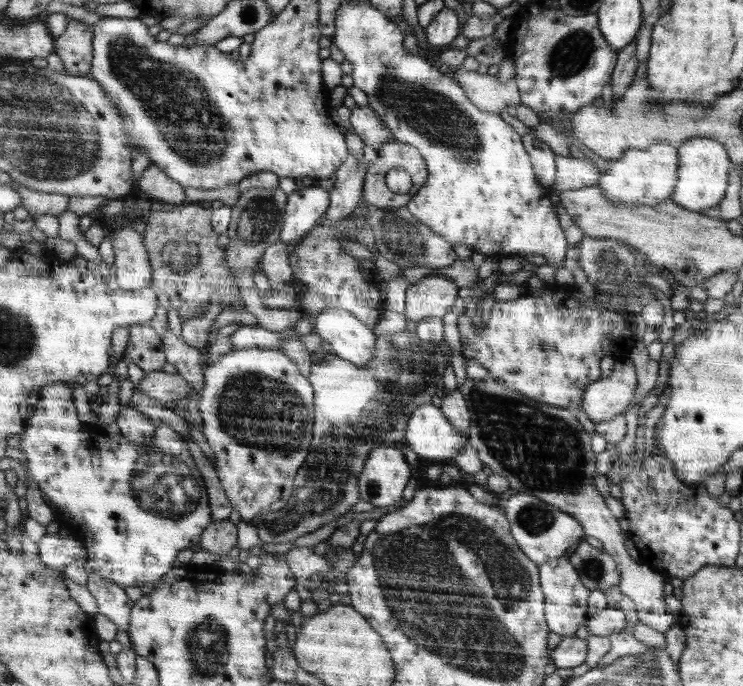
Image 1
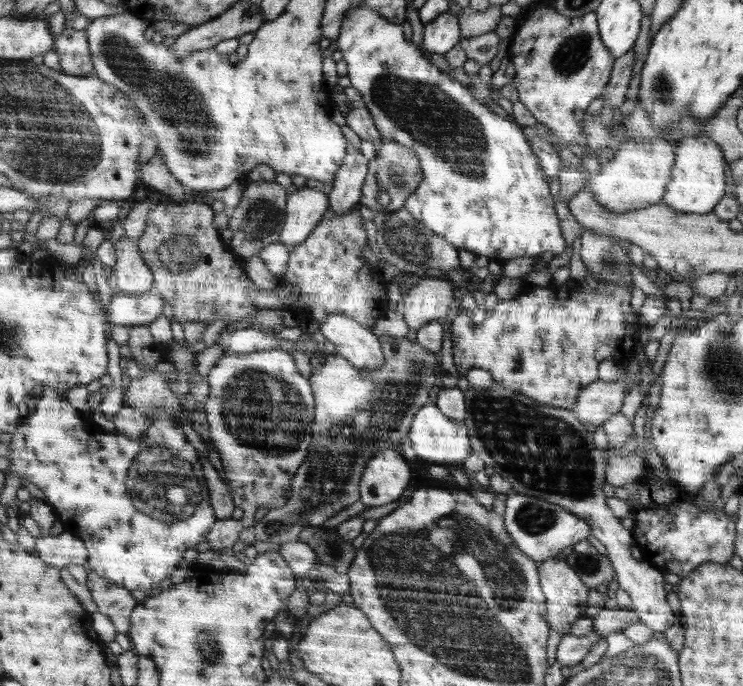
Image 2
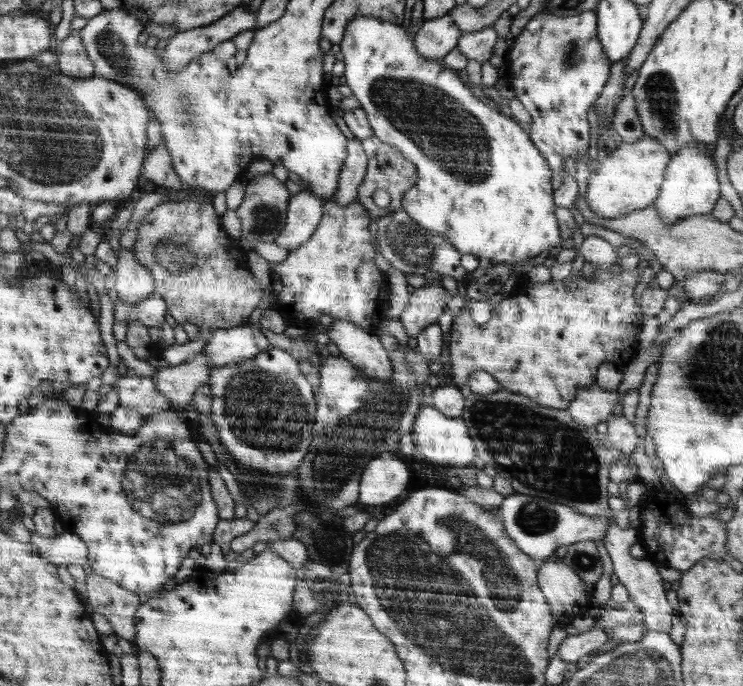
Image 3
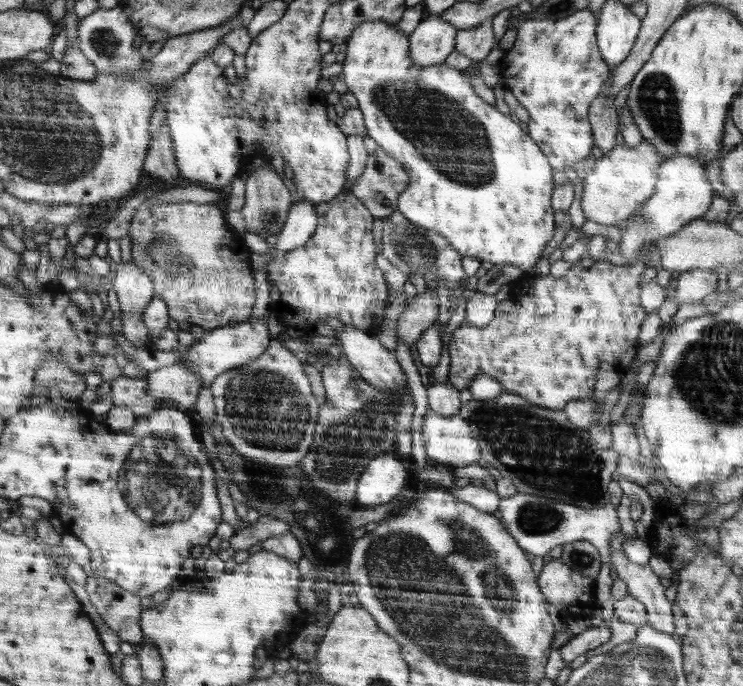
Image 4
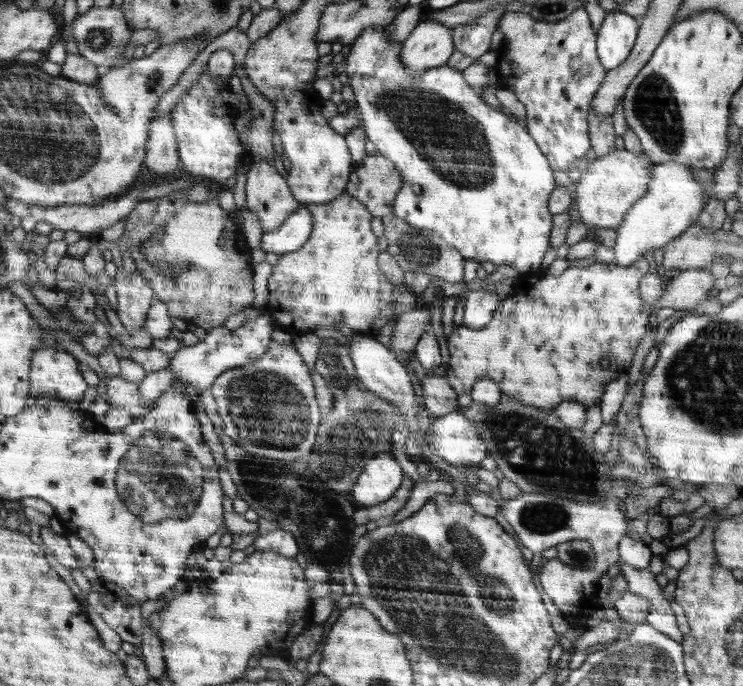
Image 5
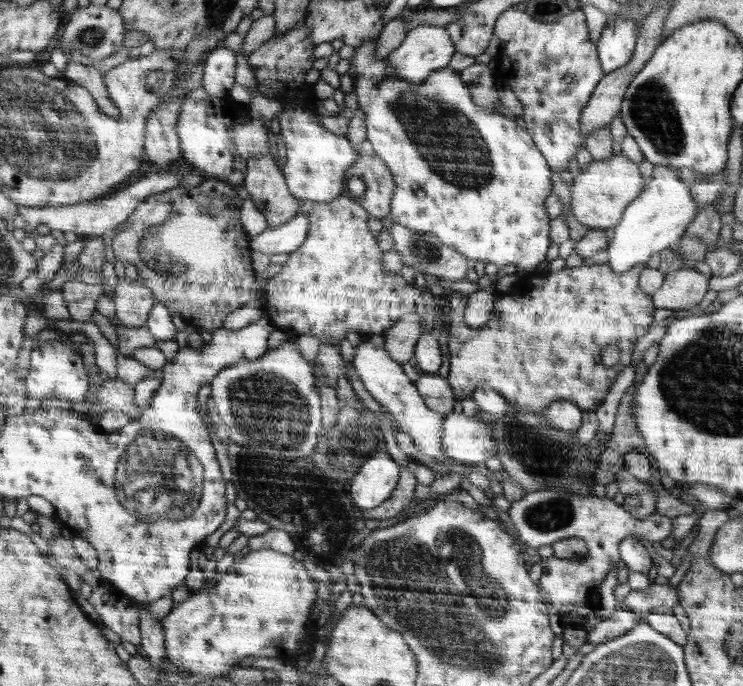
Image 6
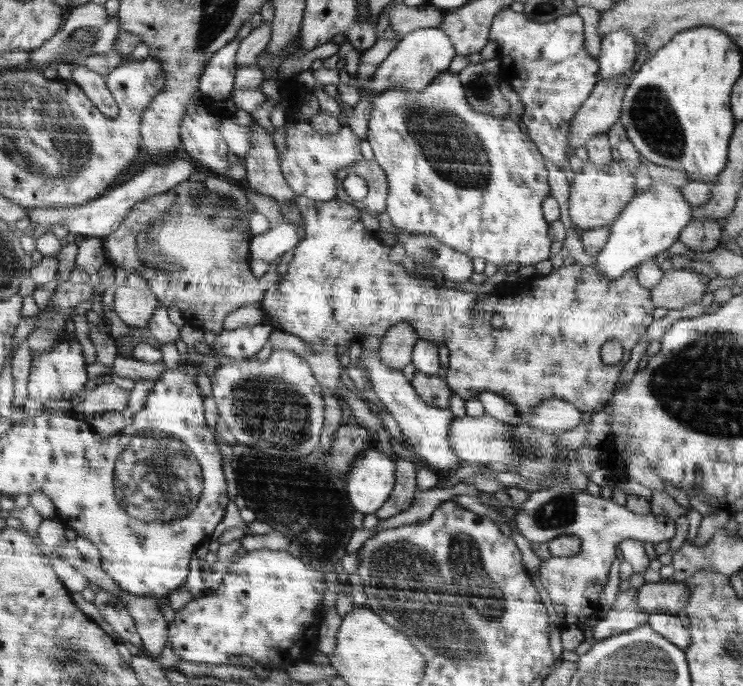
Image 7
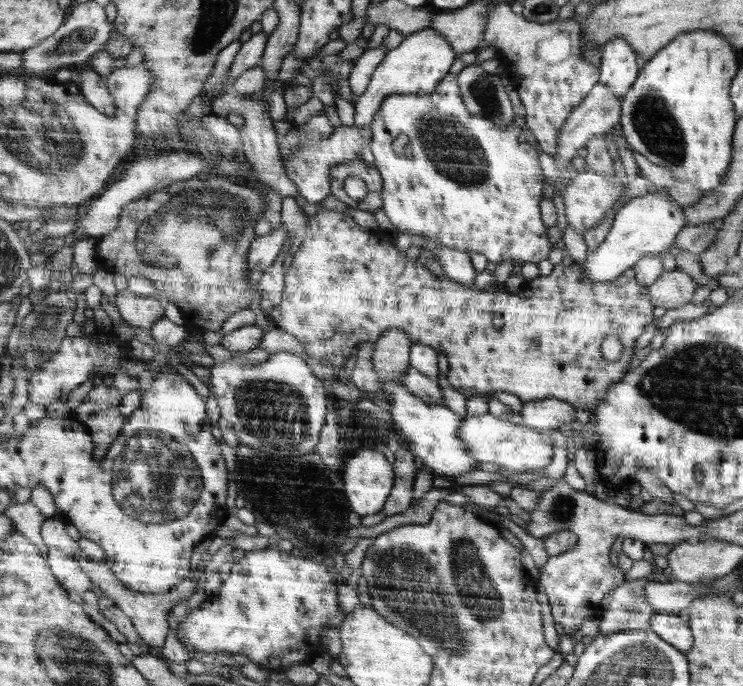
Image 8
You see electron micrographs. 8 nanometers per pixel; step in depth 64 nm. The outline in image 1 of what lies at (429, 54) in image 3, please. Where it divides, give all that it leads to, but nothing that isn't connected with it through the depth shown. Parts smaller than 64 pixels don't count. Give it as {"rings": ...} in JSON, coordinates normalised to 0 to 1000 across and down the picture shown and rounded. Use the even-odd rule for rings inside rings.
{"rings":[[[598,10],[571,44],[579,70],[600,73],[619,50],[619,32],[611,15]]]}

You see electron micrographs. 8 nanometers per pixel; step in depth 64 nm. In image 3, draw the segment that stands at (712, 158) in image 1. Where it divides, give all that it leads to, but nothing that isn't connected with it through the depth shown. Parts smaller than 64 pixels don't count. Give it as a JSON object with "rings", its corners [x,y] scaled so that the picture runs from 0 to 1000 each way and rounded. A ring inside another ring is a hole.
{"rings":[[[926,213],[903,226],[887,287],[876,299],[876,303],[886,308],[887,316],[894,321],[894,331],[910,328],[915,318],[954,313],[966,293],[969,280],[966,280],[964,245],[958,239],[958,230],[950,222],[939,219],[939,214],[948,213]]]}

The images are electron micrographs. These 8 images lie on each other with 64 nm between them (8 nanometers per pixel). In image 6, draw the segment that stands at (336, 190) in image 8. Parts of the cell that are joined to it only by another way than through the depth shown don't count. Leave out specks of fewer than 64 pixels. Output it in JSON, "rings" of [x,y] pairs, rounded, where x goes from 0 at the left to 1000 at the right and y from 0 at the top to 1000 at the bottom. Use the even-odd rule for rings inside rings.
{"rings":[[[487,223],[483,229],[483,235],[466,249],[466,259],[467,262],[471,259],[485,259],[486,262],[490,262],[490,267],[493,268],[493,281],[490,286],[482,289],[471,287],[471,290],[485,297],[493,306],[494,312],[510,319],[525,313],[526,290],[530,287],[532,281],[530,257],[511,227],[498,227]]]}

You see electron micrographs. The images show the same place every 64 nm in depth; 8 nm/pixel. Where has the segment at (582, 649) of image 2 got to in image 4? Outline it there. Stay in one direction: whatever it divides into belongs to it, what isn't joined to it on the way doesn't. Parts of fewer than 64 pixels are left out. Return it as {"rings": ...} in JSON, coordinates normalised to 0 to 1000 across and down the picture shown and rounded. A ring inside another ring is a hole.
{"rings":[[[820,908],[809,913],[791,915],[770,930],[759,943],[755,943],[755,962],[763,969],[770,966],[775,958],[789,955],[794,948],[810,942],[821,930]]]}

